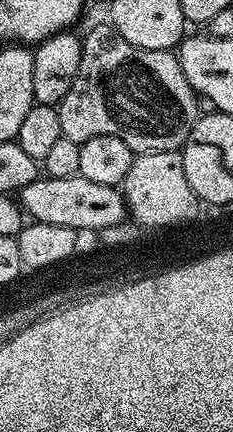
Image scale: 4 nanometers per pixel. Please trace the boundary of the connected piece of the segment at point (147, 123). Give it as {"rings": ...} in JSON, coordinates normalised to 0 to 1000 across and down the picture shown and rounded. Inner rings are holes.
{"rings":[[[446,53],[446,58],[408,58],[369,79],[352,79],[348,93],[356,106],[348,109],[348,155],[330,155],[330,174],[313,183],[313,201],[296,201],[296,220],[279,220],[279,229],[245,245],[253,255],[253,273],[262,275],[262,303],[270,315],[313,322],[330,329],[365,329],[399,322],[416,313],[485,313],[502,322],[519,322],[519,331],[536,331],[558,340],[562,352],[592,359],[605,354],[635,354],[639,350],[725,350],[747,345],[755,350],[781,347],[785,333],[803,326],[811,303],[854,278],[863,269],[858,227],[845,222],[837,206],[811,192],[811,183],[794,183],[794,164],[777,164],[777,146],[764,130],[730,113],[695,113],[691,118],[639,118],[622,109],[571,109],[571,100],[554,100],[554,90],[536,90],[506,72],[494,69],[489,58]]]}

